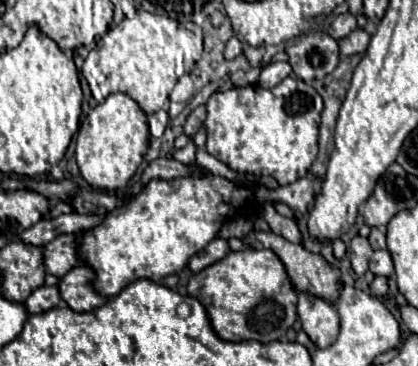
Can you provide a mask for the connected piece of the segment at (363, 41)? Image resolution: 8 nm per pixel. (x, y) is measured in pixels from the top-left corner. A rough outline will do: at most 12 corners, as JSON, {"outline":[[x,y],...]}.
{"outline":[[355,28],[353,36],[339,40],[341,56],[365,52],[369,34]]}

